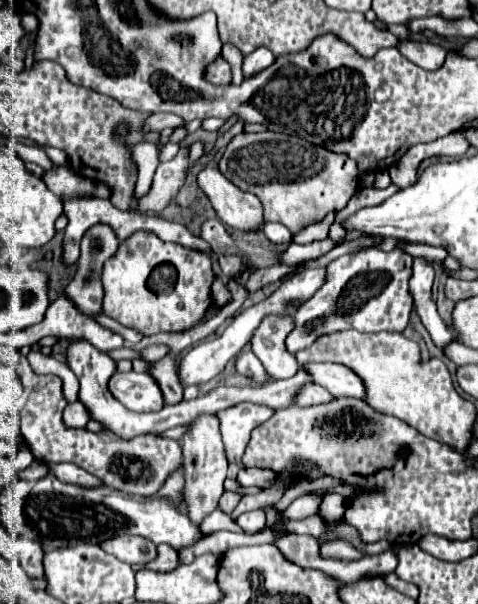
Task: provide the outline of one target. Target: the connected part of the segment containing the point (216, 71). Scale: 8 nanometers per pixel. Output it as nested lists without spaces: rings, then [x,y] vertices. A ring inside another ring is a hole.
[[[222,54],[204,68],[204,80],[214,84],[214,86],[228,86],[228,84],[232,84],[232,70],[230,70],[228,60]]]

